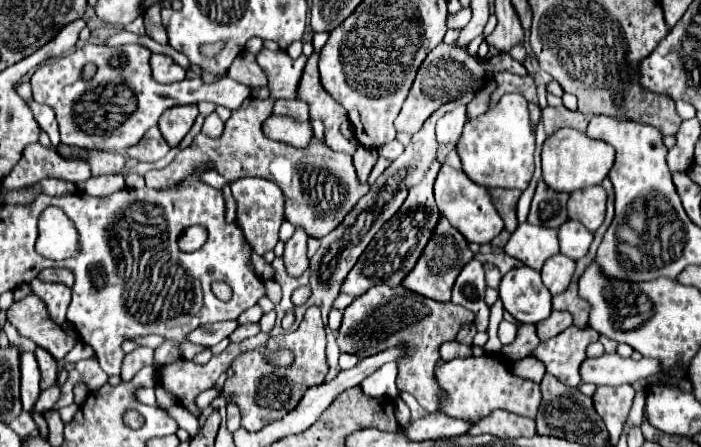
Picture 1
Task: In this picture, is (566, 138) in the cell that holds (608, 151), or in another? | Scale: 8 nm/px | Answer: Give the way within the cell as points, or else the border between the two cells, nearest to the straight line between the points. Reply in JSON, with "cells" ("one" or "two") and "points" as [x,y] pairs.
{"cells":"one","points":[[587,152]]}

